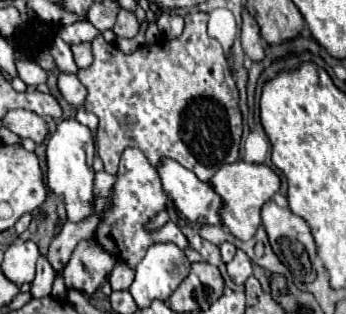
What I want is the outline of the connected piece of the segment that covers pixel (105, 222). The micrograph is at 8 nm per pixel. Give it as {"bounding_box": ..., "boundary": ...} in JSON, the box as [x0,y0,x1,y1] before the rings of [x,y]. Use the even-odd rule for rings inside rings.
{"bounding_box":[95,147,189,269],"boundary":[[[127,147],[123,151],[115,179],[117,183],[113,185],[113,195],[109,199],[113,205],[111,209],[105,209],[105,215],[99,215],[99,225],[95,229],[95,239],[97,243],[101,243],[101,247],[105,247],[105,251],[109,251],[117,261],[123,261],[131,269],[135,269],[137,263],[145,257],[145,251],[155,243],[175,243],[183,251],[189,249],[187,237],[173,221],[167,221],[157,231],[145,229],[145,223],[169,205],[169,197],[161,187],[157,169],[145,159],[145,155],[139,149]]]}

